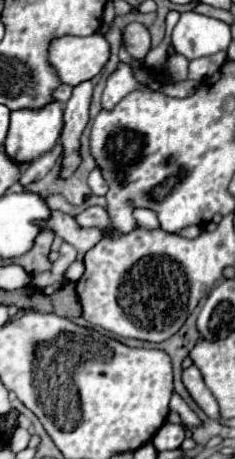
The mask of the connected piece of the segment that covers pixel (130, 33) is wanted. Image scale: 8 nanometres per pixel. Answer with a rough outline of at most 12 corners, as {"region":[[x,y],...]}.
{"region":[[144,25],[122,29],[122,43],[134,59],[150,51],[150,33]]}

